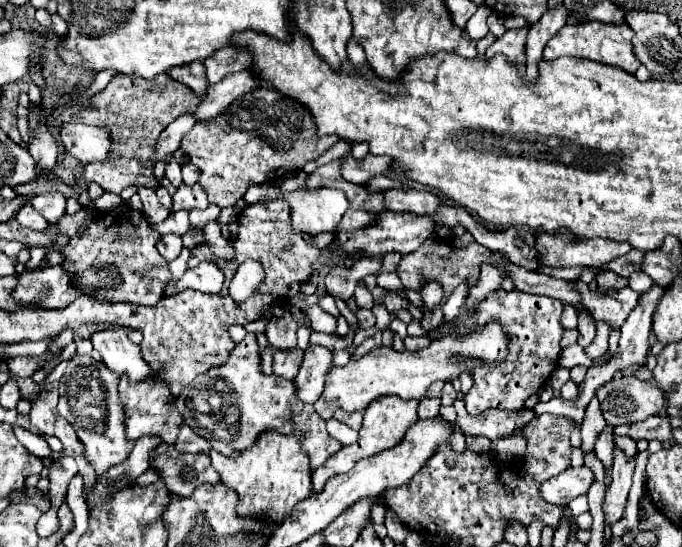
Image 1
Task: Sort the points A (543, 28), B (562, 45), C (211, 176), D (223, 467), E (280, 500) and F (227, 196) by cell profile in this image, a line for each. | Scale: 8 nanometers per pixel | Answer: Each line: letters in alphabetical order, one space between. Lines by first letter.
A
B
C F
D E

